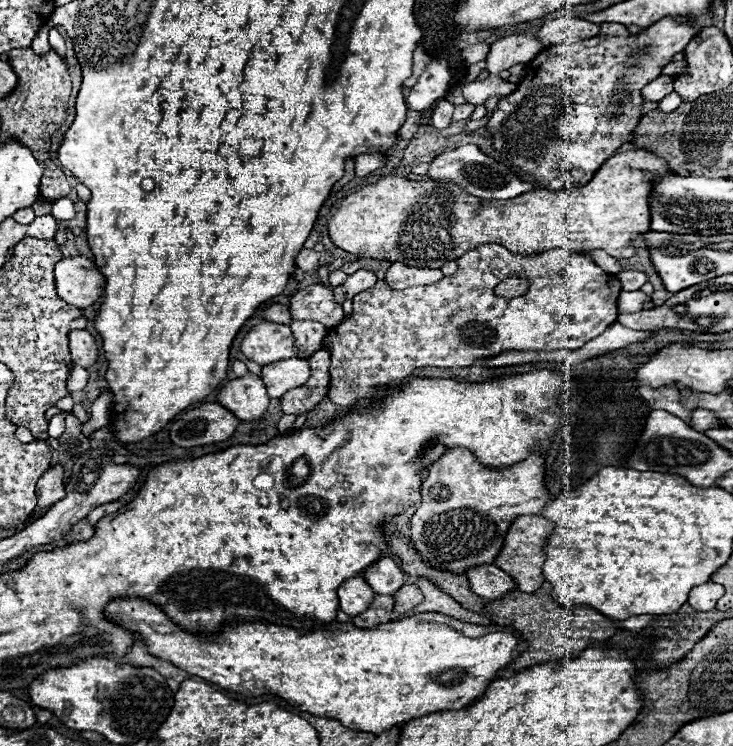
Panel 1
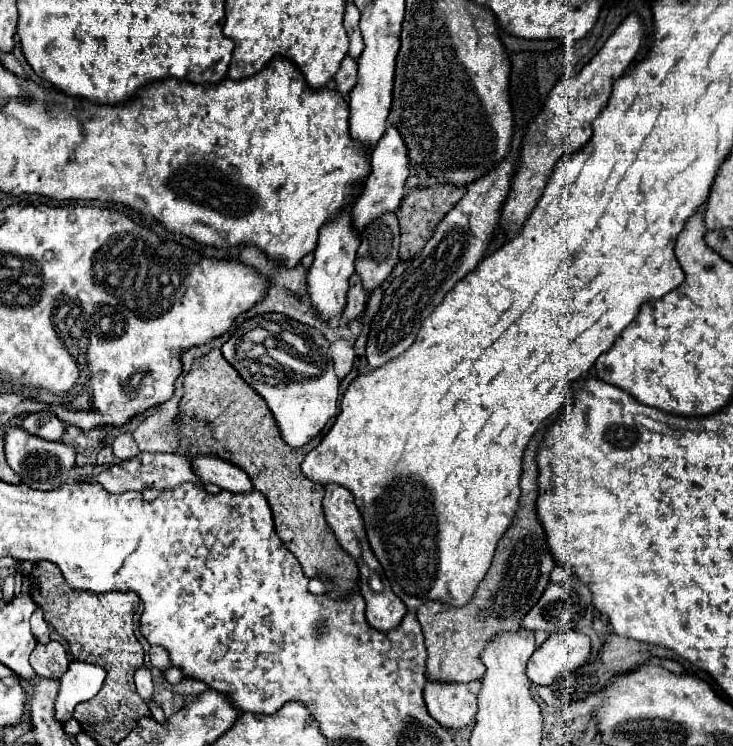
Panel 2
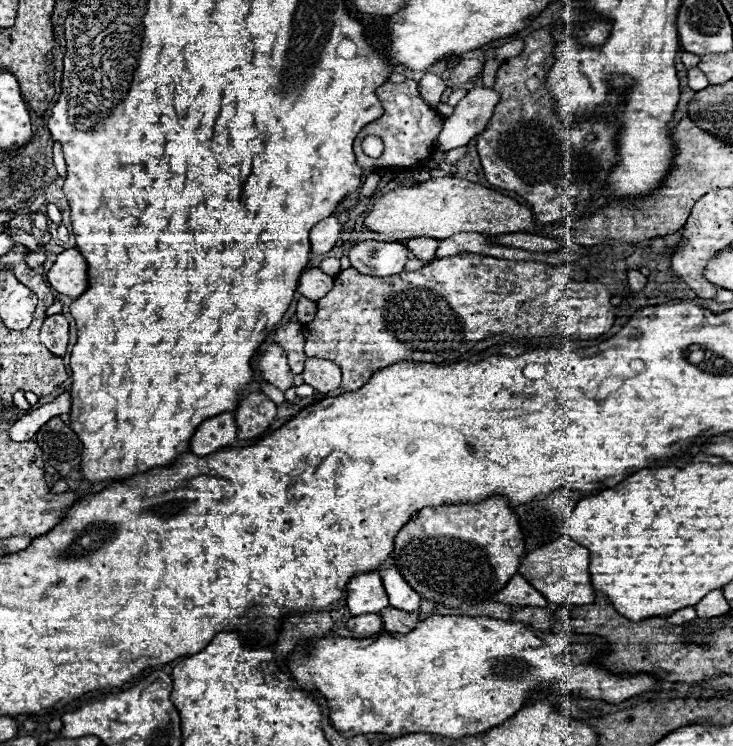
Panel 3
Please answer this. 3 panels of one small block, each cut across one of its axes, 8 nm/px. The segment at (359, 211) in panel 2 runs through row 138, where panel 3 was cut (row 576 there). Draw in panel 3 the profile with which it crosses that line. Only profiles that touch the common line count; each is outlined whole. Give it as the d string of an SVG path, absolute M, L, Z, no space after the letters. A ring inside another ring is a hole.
M394 566L388 570L380 570L380 578L384 582L384 588L386 588L392 608L406 610L406 612L418 612L420 594L416 594L410 588L410 584L400 576L400 572L396 572Z

